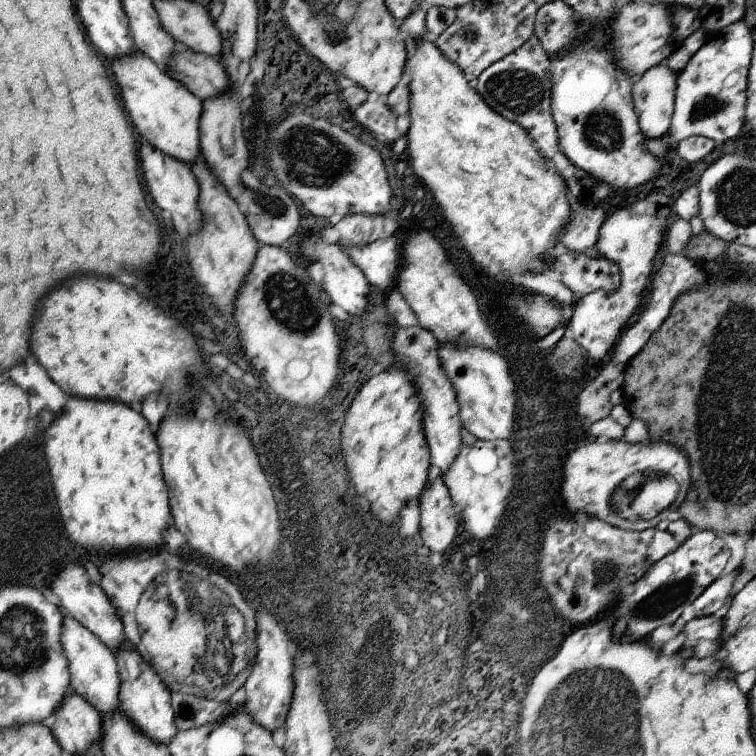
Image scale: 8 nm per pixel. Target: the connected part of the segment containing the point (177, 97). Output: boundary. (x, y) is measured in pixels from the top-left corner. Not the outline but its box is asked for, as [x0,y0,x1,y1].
[111,50,201,162]

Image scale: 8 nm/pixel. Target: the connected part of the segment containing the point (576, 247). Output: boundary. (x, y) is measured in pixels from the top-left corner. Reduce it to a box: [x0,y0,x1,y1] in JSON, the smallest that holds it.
[559,204,605,258]

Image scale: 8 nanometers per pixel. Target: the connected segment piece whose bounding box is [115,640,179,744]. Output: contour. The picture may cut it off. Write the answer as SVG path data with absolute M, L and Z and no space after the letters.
M129 640L123 642L121 650L115 652L119 664L121 688L119 688L119 710L151 740L169 744L169 740L179 732L175 726L175 712L171 706L171 686L161 680L161 676L143 660Z

